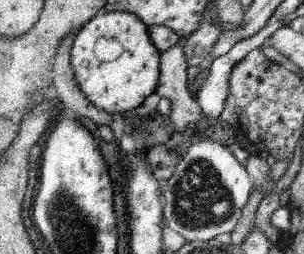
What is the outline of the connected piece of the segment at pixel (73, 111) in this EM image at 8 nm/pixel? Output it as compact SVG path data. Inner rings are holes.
M72 34L61 43L52 67L51 85L59 103L71 115L87 117L98 127L100 125L110 125L112 123L111 114L107 111L96 108L81 91L74 76L74 69L70 62L70 47L75 39Z

